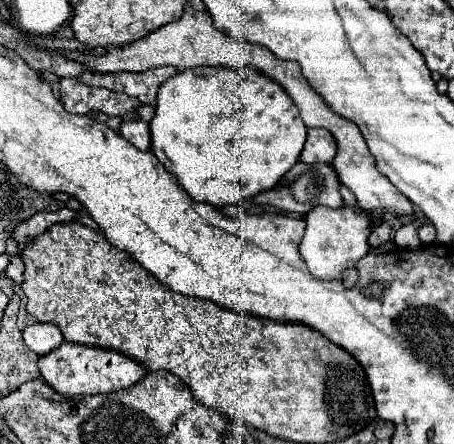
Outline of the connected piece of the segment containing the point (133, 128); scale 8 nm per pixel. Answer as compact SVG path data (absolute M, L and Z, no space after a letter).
M138 120L138 122L122 122L120 126L122 138L126 138L132 146L136 146L138 150L150 152L150 130L148 130L148 122Z

